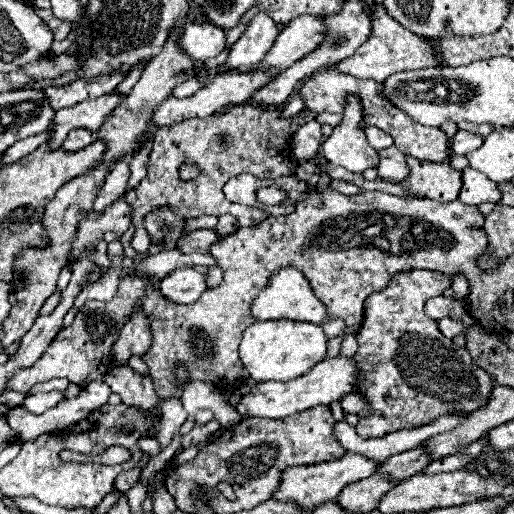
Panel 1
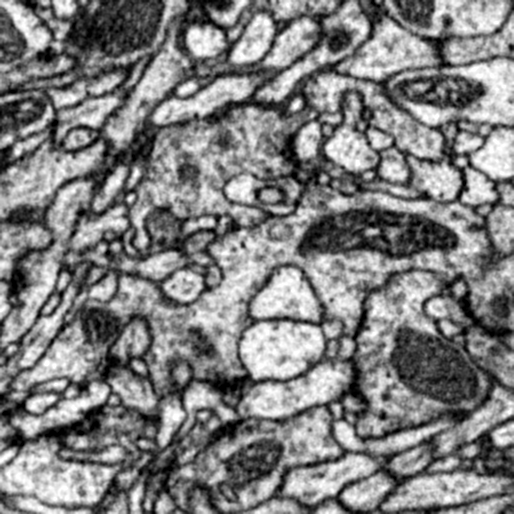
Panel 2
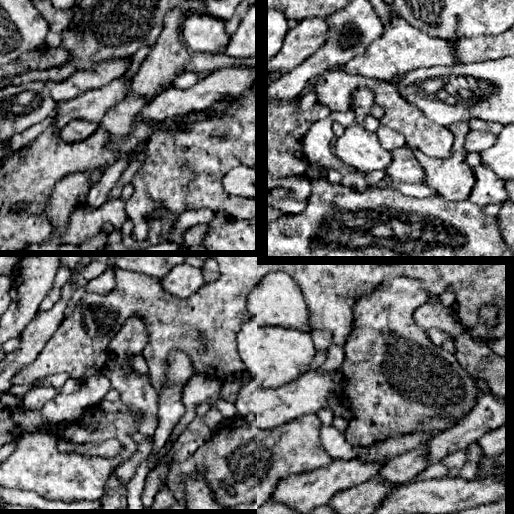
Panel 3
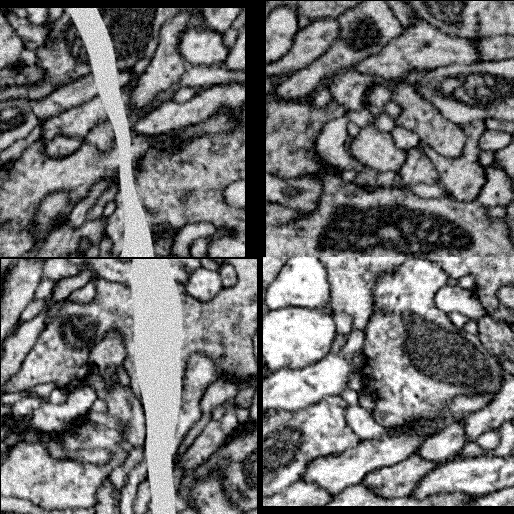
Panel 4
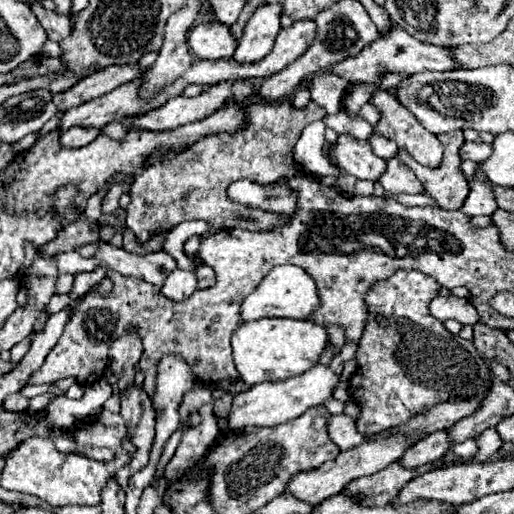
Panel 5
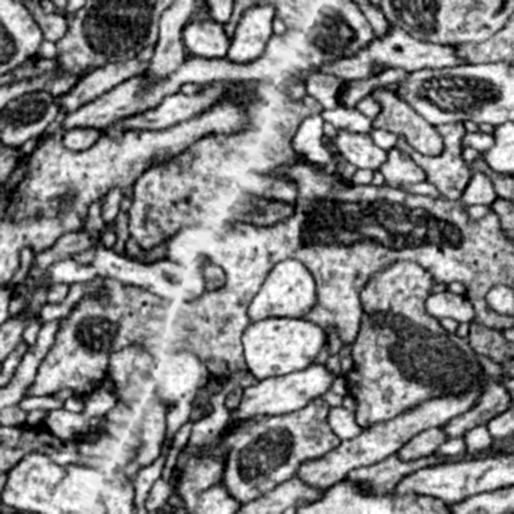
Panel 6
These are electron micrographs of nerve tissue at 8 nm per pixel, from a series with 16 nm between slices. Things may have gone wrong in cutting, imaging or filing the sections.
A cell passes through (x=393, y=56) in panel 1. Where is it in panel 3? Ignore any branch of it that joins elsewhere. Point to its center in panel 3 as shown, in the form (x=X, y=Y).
(x=402, y=49)

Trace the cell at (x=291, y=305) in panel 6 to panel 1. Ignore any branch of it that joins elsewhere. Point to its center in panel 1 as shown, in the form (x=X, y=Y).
(x=288, y=296)

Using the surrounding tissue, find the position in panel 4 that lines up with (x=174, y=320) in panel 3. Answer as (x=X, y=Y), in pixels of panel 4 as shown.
(x=197, y=323)

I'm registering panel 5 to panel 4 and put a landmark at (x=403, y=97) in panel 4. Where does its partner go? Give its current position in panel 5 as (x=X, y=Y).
(x=380, y=103)

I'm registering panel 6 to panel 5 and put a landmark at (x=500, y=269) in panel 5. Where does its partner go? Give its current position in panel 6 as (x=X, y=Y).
(x=499, y=262)

